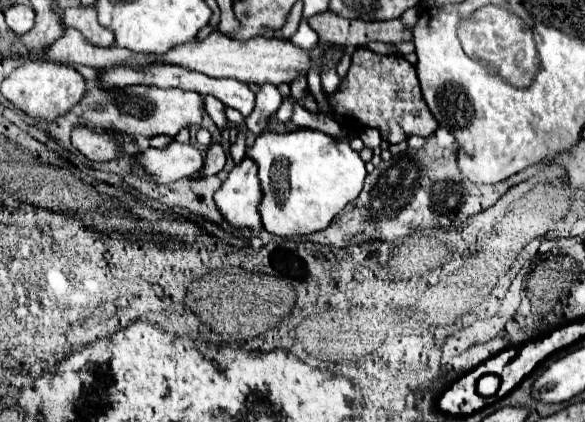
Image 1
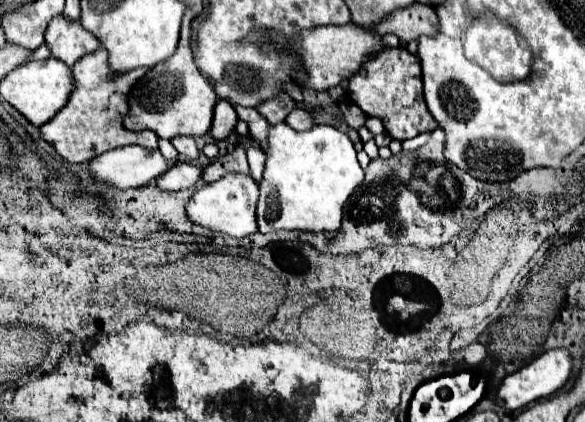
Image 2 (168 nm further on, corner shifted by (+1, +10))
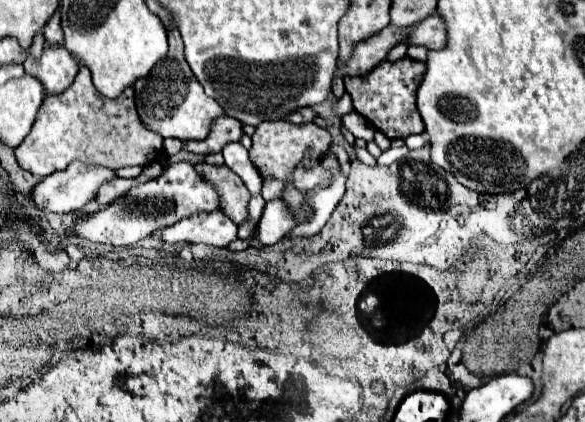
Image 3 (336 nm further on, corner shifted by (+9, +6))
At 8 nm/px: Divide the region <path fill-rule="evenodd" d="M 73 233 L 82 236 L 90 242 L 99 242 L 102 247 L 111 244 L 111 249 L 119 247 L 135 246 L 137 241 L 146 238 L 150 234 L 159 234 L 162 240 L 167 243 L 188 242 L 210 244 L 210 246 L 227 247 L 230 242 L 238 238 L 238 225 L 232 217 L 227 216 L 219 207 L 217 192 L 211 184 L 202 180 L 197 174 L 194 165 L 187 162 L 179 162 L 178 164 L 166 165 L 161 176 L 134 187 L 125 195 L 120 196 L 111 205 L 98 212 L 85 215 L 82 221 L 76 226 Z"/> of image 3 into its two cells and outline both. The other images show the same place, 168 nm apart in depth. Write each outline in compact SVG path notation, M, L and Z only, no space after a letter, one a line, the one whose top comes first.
M179 162L166 165L161 176L134 187L107 208L85 215L73 233L90 242L99 242L102 247L106 244L114 246L109 247L111 249L132 247L142 238L154 233L159 234L165 228L177 224L182 218L199 212L211 212L217 207L219 200L213 186L202 180L193 164Z
M217 207L211 212L182 218L177 224L165 228L159 233L167 243L188 242L227 247L238 238L238 225Z

